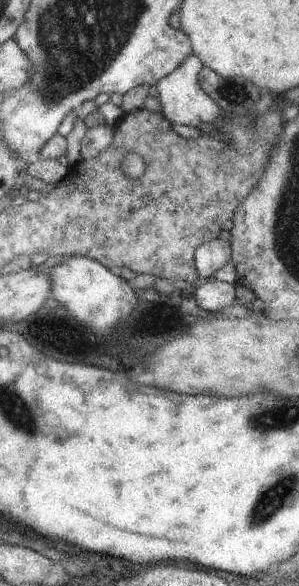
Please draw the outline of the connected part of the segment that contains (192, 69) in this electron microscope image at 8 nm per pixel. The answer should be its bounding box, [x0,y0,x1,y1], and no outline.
[156,54,223,128]

